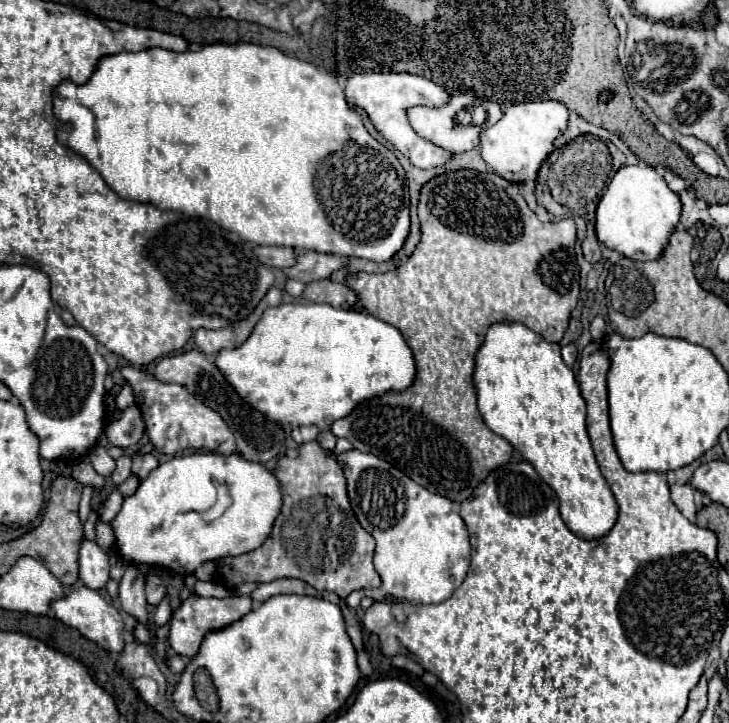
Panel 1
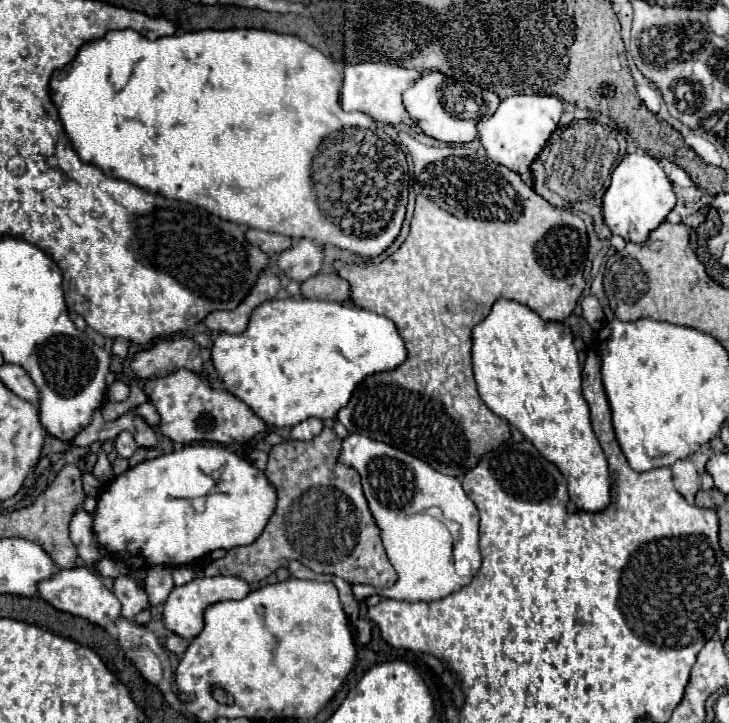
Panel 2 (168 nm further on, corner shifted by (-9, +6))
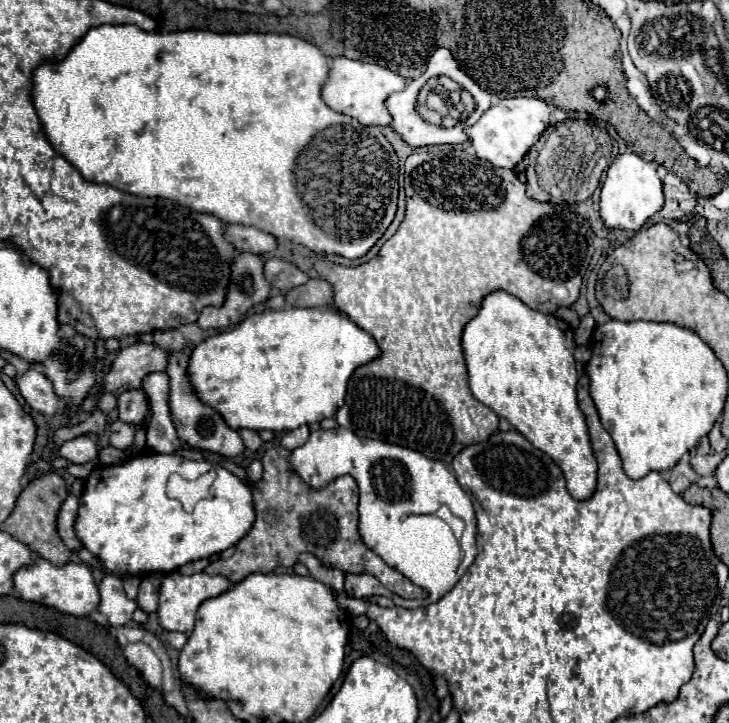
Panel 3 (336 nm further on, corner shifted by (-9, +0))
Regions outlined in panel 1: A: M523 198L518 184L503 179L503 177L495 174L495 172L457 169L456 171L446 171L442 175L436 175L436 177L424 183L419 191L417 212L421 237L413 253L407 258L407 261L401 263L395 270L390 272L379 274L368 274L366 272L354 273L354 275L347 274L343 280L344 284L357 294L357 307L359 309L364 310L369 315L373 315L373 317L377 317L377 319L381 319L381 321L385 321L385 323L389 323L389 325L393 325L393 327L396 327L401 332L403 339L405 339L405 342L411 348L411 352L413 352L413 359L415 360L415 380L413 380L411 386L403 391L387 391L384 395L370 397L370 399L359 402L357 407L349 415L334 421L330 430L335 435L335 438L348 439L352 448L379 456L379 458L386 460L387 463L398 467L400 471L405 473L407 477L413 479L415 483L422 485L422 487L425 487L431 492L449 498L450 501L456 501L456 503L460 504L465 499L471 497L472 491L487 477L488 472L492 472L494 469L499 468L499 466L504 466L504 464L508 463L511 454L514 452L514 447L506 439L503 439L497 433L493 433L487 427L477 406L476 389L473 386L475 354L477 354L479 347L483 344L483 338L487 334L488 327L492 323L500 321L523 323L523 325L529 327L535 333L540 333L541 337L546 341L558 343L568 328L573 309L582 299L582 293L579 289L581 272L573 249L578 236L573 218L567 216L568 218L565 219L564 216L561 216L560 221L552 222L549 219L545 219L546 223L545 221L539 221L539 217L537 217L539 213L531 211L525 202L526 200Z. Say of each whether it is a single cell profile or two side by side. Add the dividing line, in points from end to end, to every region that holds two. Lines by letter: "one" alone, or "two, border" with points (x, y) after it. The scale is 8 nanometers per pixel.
A: one

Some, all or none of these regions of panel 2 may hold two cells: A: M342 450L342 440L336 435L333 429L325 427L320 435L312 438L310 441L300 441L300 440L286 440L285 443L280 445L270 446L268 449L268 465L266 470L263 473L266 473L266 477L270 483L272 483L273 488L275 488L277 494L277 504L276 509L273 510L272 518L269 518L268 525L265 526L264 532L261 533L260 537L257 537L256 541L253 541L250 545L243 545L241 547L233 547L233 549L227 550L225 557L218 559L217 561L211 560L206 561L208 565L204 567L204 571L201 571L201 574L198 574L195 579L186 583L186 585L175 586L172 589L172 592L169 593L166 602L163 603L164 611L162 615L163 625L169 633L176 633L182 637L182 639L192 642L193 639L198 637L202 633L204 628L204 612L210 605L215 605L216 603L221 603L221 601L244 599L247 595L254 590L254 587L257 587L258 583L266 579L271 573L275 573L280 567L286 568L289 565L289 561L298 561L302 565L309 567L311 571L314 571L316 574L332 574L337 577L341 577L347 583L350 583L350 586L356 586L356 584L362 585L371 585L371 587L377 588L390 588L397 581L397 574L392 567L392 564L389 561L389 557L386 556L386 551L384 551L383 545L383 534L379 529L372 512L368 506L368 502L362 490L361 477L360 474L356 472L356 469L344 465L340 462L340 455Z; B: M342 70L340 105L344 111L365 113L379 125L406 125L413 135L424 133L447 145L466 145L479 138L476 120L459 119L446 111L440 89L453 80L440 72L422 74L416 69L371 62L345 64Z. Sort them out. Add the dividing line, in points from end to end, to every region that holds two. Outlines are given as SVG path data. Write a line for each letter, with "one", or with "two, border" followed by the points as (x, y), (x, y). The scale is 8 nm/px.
A: two, border (201, 574), (206, 576), (238, 576), (253, 587)
B: two, border (422, 74), (402, 94), (402, 102), (408, 115), (423, 132)

